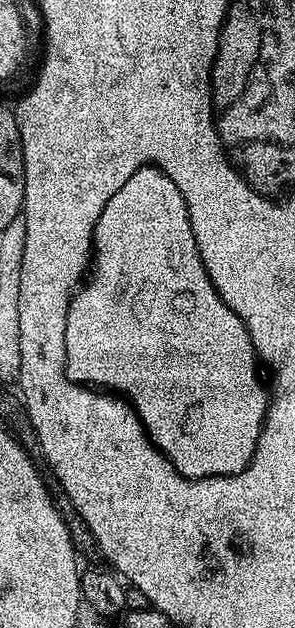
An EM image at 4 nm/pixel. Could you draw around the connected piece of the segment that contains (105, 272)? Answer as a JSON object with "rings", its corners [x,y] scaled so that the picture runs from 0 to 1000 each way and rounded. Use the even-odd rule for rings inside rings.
{"rings":[[[502,264],[468,266],[461,275],[447,275],[447,282],[414,287],[407,301],[393,301],[393,307],[380,307],[380,320],[366,320],[366,326],[353,326],[353,339],[339,339],[332,357],[319,366],[319,384],[312,389],[312,417],[298,425],[298,443],[275,452],[268,462],[254,463],[251,475],[237,479],[237,490],[224,500],[224,535],[217,537],[217,556],[224,557],[224,597],[247,610],[275,610],[308,619],[356,619],[373,626],[397,626],[403,631],[424,632],[431,637],[451,639],[447,646],[468,656],[468,669],[495,680],[495,691],[522,705],[532,699],[549,699],[549,693],[563,693],[563,680],[590,680],[590,674],[617,674],[617,686],[590,686],[590,693],[563,693],[563,699],[576,699],[576,705],[590,705],[590,712],[603,712],[603,718],[617,718],[617,731],[586,731],[576,739],[597,742],[617,737],[607,747],[627,763],[702,763],[722,756],[797,756],[824,750],[854,734],[861,717],[875,707],[875,697],[888,693],[888,682],[902,678],[902,656],[908,653],[908,623],[888,618],[888,610],[875,605],[875,597],[861,592],[861,578],[868,580],[868,561],[854,549],[854,537],[841,530],[841,524],[827,518],[827,511],[814,511],[814,505],[753,478],[746,467],[719,454],[719,447],[705,441],[705,435],[692,428],[692,416],[678,409],[678,396],[664,390],[664,377],[651,371],[651,358],[637,346],[637,333],[624,314],[610,307],[610,301],[597,301],[597,288],[583,288],[583,282],[569,282],[539,266]],[[441,502],[468,502],[468,514],[441,514]],[[441,521],[454,521],[454,533],[468,533],[468,540],[441,540]],[[536,610],[549,610],[549,629],[563,629],[563,623],[590,623],[590,642],[576,642],[576,629],[563,629],[563,648],[536,648],[536,642],[522,642],[522,635],[508,635],[508,629],[522,629],[522,623],[536,623]],[[590,648],[603,648],[603,654],[617,654],[617,667],[590,667]]]}

